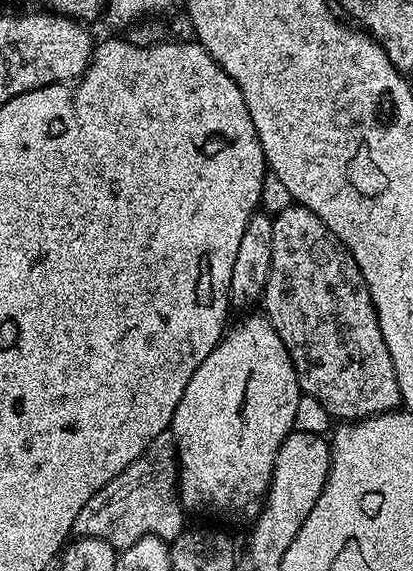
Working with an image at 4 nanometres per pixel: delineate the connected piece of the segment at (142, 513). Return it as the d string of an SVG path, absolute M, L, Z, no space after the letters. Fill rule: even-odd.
M170 429L161 432L140 458L133 460L125 472L121 472L109 484L105 484L77 512L74 533L81 538L100 538L116 551L137 544L147 534L155 538L173 540L185 529L185 511L179 501L179 463L175 453L175 437Z

